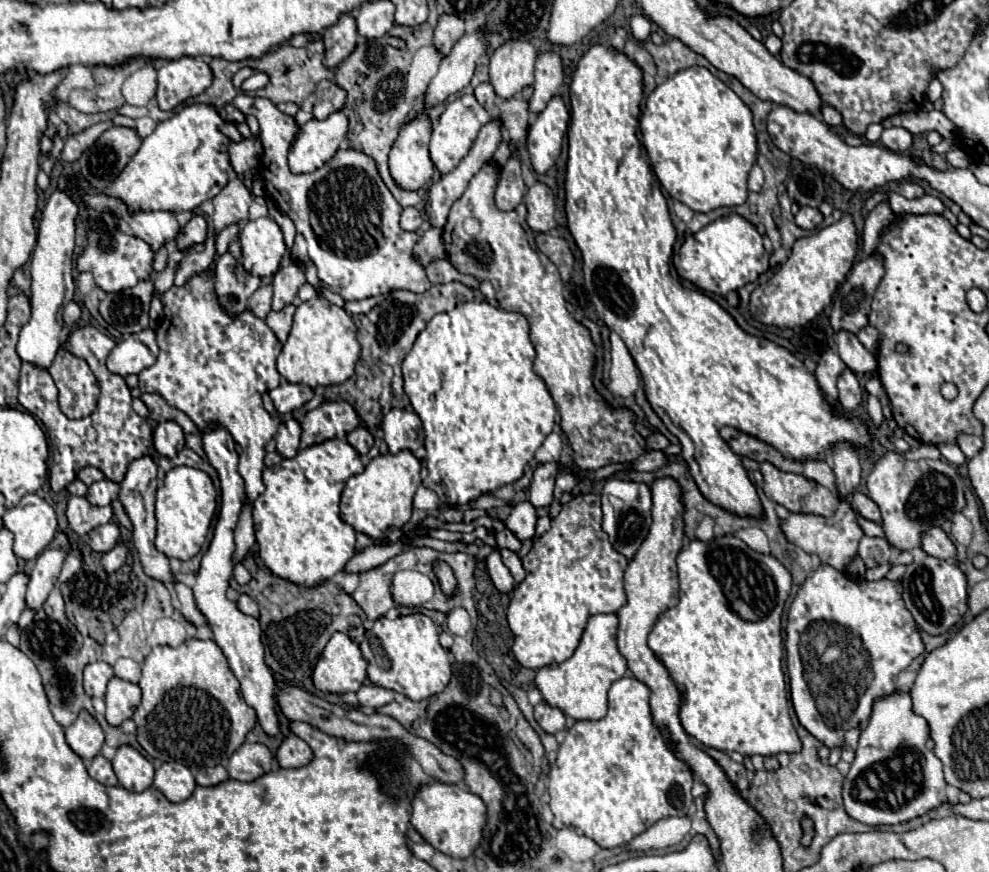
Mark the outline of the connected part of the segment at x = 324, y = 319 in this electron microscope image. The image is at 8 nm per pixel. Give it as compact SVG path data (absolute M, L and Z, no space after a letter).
M315 298L297 306L293 328L277 358L277 370L289 382L303 384L315 390L319 386L343 384L347 378L351 378L359 354L361 350L357 342L357 326L353 324L351 316L343 308L327 300Z

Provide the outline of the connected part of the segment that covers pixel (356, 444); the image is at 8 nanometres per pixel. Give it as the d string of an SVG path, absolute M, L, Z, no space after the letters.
M359 426L359 428L355 428L353 432L347 434L347 442L349 442L361 456L365 456L365 454L369 452L369 448L373 446L373 436L369 434L369 430L367 430L365 426Z

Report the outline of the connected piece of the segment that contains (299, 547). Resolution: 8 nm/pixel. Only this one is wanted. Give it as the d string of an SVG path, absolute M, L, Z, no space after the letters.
M337 438L265 468L265 492L253 502L253 520L259 556L273 576L293 580L293 584L321 584L345 568L355 554L355 530L341 522L339 498L345 482L361 472L359 454Z

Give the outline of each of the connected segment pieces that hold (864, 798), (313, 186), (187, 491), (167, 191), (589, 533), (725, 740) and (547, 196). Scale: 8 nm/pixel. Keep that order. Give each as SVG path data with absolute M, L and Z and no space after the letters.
M891 694L877 700L843 782L845 812L867 826L893 826L925 816L939 806L951 806L945 794L943 764L927 748L927 740L927 722L911 710L909 694Z
M243 92L235 96L233 106L259 120L259 138L265 150L259 172L267 196L277 202L279 210L287 214L297 228L293 246L295 262L307 264L309 258L317 266L319 280L331 292L343 296L345 302L381 296L395 288L411 292L429 290L431 282L425 276L425 268L413 256L419 234L399 228L401 206L379 178L371 158L351 148L339 148L335 158L323 168L295 176L287 166L287 152L299 130L295 118L283 114L269 100L251 98Z
M177 466L167 472L163 484L155 496L155 518L157 538L155 546L159 552L177 560L191 560L203 546L209 526L217 508L217 492L211 478L197 468Z
M189 104L173 118L159 122L155 132L141 142L137 154L107 188L107 196L125 200L133 212L167 210L173 214L191 212L201 202L215 198L233 176L229 164L229 138L219 132L223 124L213 106Z
M579 494L561 506L559 516L551 520L549 532L545 532L531 552L523 558L523 568L527 572L525 580L511 594L511 604L507 610L507 622L515 636L513 654L517 662L525 668L539 670L553 662L561 664L569 660L579 646L579 640L585 632L587 620L595 614L613 614L627 604L623 590L623 572L627 568L625 556L621 556L605 536L601 528L601 498L599 494Z
M733 534L715 536L711 542L691 540L677 556L677 570L679 570L679 604L673 608L667 608L659 620L655 622L653 630L649 632L649 648L659 658L659 662L667 668L671 680L681 692L681 724L689 736L693 736L697 742L701 742L707 748L723 750L723 752L739 752L743 756L773 756L779 752L801 752L801 740L793 728L791 716L789 716L789 700L787 700L787 686L785 676L781 670L781 656L783 656L783 640L781 640L781 614L785 600L791 592L791 576L789 570L783 564L777 564L771 554L761 554L751 550L743 540L739 540Z
M535 182L525 194L527 224L533 232L551 232L555 224L555 200L549 186Z

